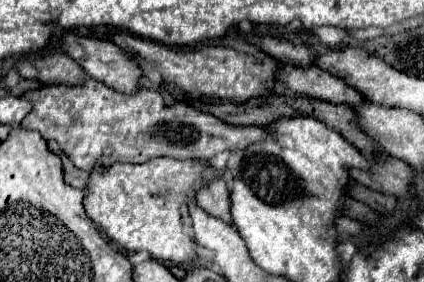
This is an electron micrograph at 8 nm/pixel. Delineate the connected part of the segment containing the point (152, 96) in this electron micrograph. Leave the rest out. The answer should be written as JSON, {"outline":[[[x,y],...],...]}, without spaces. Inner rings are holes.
{"outline":[[[88,79],[82,87],[44,85],[22,95],[32,103],[32,111],[22,119],[22,127],[38,131],[46,141],[54,139],[70,161],[84,171],[94,171],[96,165],[108,169],[112,163],[142,163],[148,159],[144,147],[156,147],[156,157],[174,159],[212,159],[222,151],[246,149],[262,141],[268,131],[258,125],[232,127],[210,113],[202,113],[186,103],[166,105],[156,91],[140,91],[138,95],[122,95],[102,81]],[[108,123],[110,133],[102,133],[100,125]]]}

